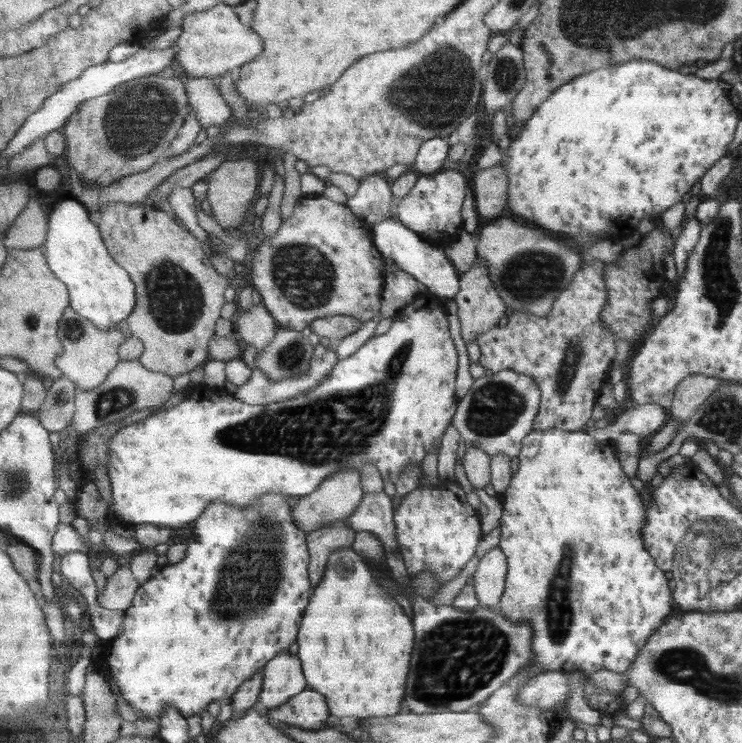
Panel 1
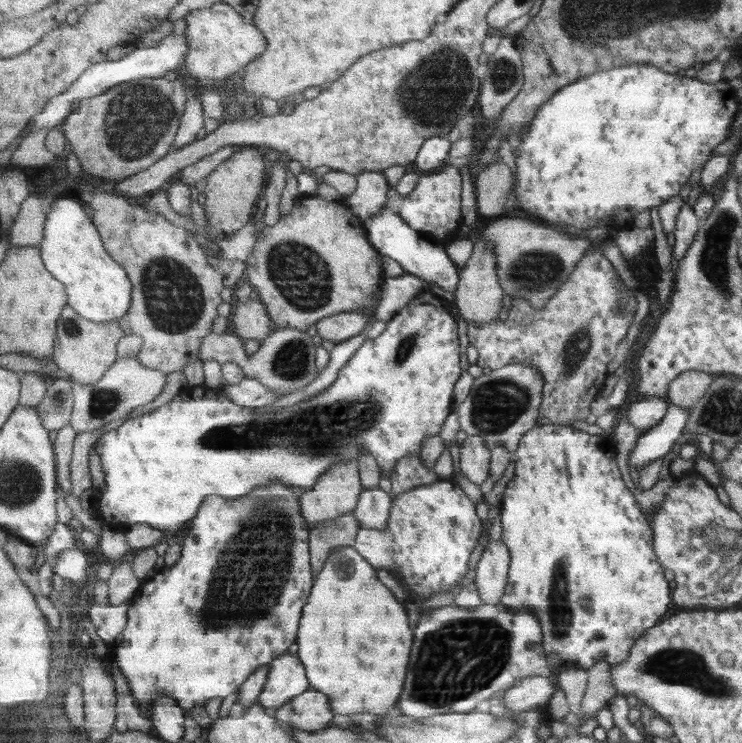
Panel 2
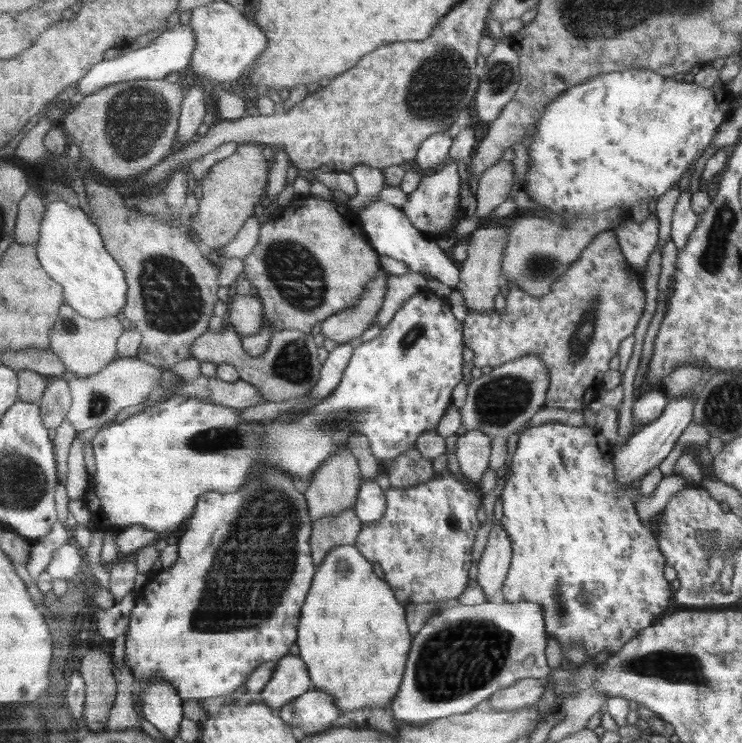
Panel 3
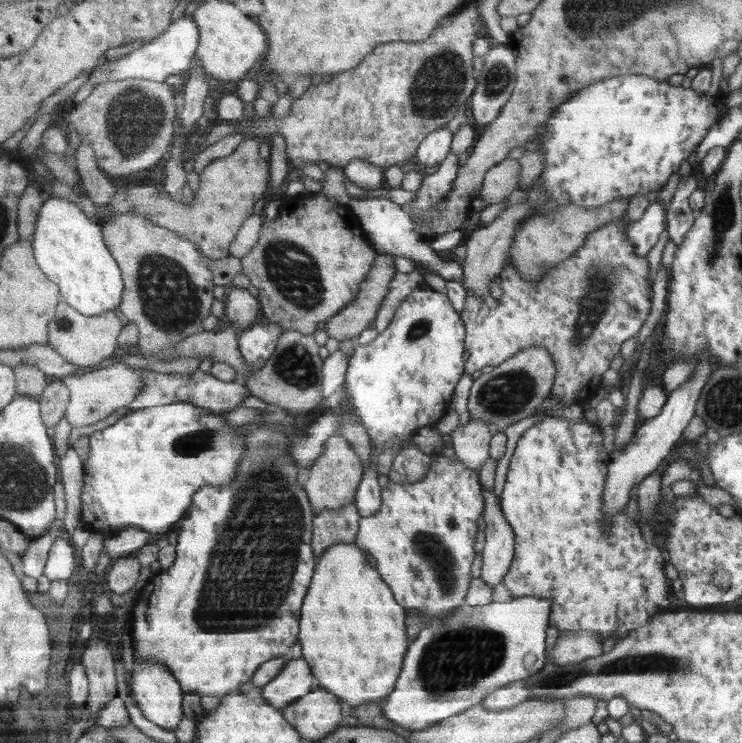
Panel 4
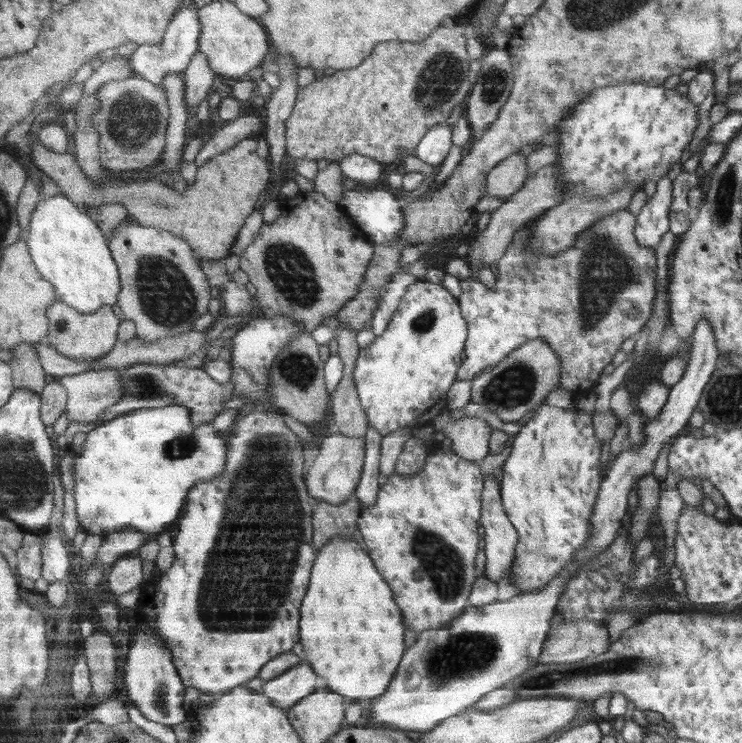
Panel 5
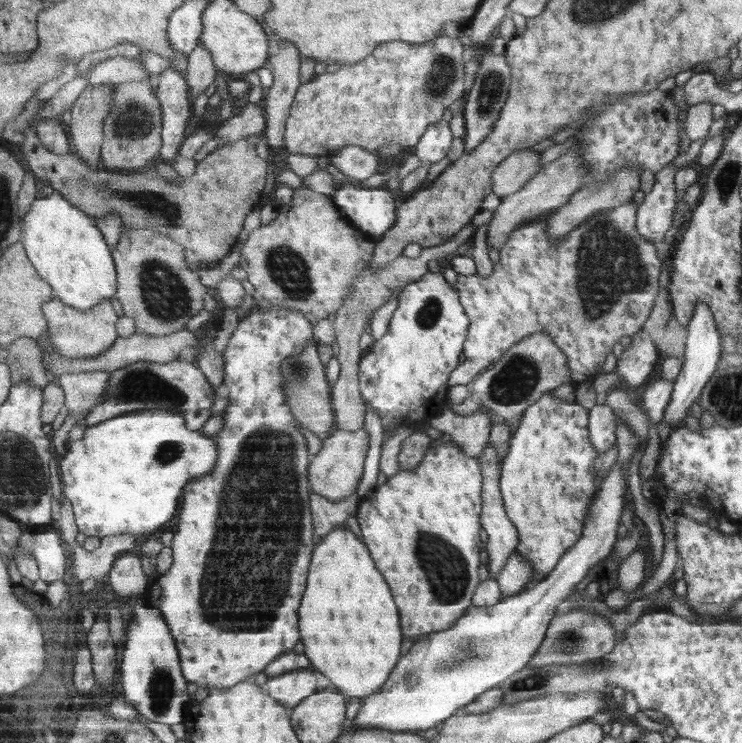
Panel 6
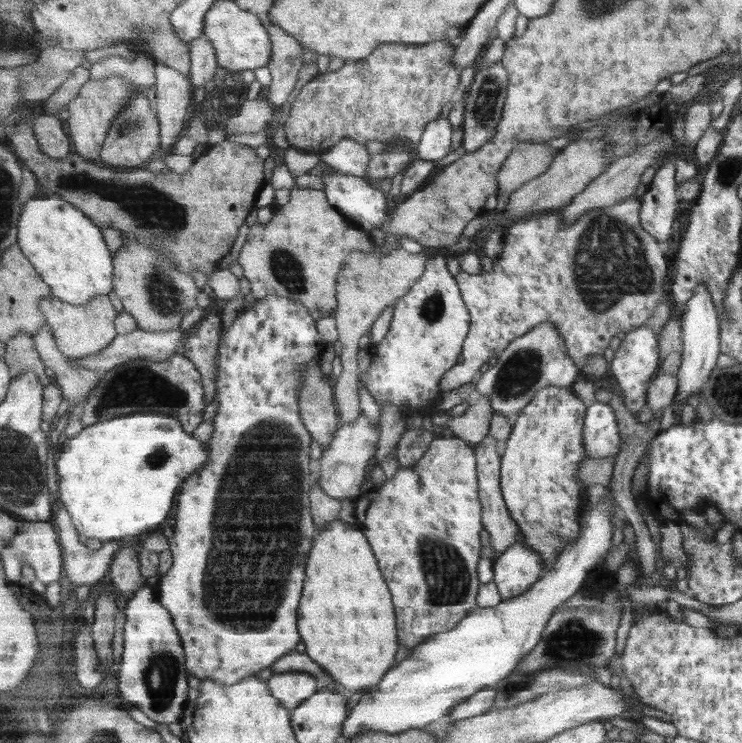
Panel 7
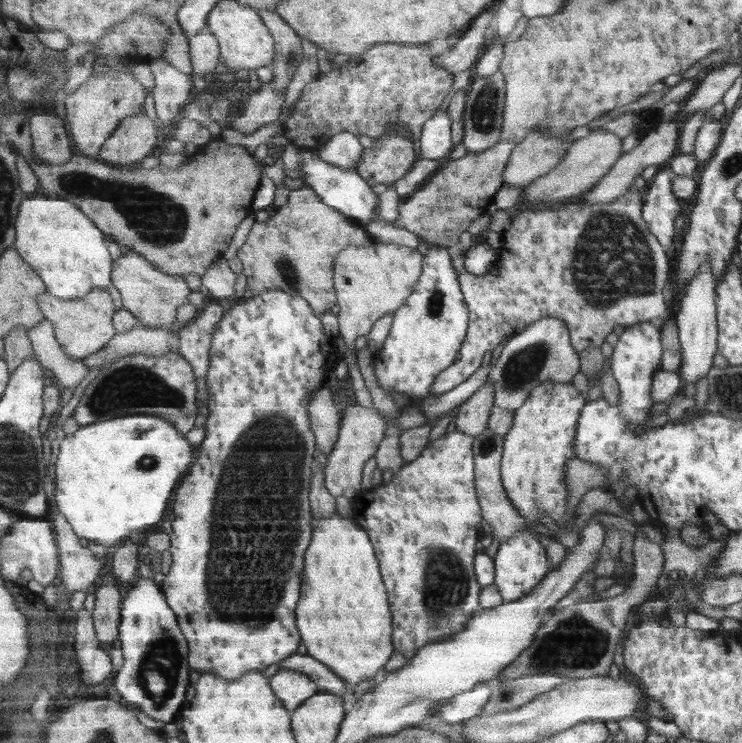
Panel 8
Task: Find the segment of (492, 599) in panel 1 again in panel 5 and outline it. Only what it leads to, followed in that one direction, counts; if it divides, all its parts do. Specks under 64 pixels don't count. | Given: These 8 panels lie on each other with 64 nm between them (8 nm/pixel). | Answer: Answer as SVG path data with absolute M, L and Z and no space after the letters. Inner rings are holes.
M492 474L485 479L481 502L480 523L485 533L483 552L486 556L482 574L496 582L510 570L518 536L505 516L500 489Z

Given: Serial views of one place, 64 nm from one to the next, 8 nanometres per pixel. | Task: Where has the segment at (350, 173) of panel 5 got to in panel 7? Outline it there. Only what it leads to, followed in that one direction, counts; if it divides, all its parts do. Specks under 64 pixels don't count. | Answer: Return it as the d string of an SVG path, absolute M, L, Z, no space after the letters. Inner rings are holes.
M347 136L342 138L341 142L334 145L331 150L321 153L323 162L333 170L361 178L366 178L371 155L364 144Z

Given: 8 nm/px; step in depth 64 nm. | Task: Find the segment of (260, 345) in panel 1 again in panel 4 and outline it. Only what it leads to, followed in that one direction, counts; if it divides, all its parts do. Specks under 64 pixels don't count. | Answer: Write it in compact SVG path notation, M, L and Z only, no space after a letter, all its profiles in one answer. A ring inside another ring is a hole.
M232 283L226 290L225 315L234 322L239 331L251 328L259 320L261 305L258 297L245 288Z

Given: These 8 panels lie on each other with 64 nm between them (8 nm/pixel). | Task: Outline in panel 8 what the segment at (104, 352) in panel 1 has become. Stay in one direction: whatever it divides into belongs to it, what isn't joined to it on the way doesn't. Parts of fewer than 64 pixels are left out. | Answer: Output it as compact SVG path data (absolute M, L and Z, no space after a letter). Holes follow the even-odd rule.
M105 288L93 289L79 300L65 300L45 292L40 294L37 302L45 318L54 326L62 349L73 359L83 360L91 357L92 354L103 350L118 334L113 317L116 314L115 304Z

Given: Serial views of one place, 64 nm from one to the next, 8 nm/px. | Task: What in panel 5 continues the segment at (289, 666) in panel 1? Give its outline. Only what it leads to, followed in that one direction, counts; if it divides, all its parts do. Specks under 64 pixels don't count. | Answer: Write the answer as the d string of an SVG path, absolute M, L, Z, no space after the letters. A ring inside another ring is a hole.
M307 663L297 664L271 681L264 682L262 692L277 706L289 710L297 702L321 689L323 681Z

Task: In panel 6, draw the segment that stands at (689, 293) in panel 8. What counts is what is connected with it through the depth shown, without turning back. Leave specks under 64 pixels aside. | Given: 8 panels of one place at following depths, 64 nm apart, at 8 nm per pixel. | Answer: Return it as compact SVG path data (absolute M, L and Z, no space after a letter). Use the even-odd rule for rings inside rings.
M695 303L693 315L685 326L686 339L684 344L684 359L680 366L678 375L672 382L672 391L669 402L665 405L662 420L668 424L670 429L677 428L683 424L683 417L694 400L700 395L701 389L712 376L713 371L720 365L720 355L723 354L721 348L721 336L717 330L717 324L713 320L709 305L705 303Z

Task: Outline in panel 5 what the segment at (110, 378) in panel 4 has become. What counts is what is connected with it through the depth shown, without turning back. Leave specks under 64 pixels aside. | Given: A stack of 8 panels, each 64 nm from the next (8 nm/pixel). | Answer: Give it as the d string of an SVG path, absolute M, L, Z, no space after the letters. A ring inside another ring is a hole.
M117 369L94 370L82 372L78 375L62 376L58 378L58 381L68 392L66 413L70 421L95 422L110 406L118 404L124 397L122 371Z

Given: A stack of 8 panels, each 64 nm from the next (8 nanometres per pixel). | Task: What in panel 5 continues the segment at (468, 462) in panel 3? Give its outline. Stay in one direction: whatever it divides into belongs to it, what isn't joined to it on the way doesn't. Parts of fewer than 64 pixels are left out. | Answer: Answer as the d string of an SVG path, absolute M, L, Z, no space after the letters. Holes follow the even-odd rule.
M447 408L442 409L440 416L431 424L451 440L451 450L457 455L467 462L480 462L488 454L492 428L478 417L451 419L448 411Z

